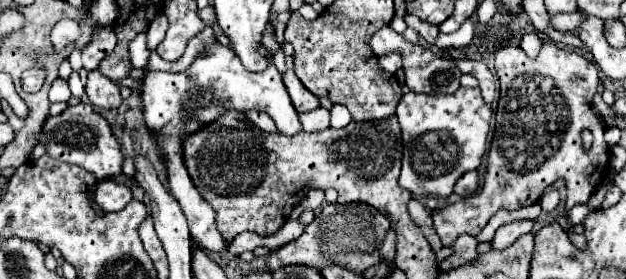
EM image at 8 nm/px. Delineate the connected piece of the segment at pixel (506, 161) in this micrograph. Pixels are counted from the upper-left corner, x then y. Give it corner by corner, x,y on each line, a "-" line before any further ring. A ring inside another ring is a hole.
545,42
539,56
535,60
527,58
521,48
501,48
495,54
495,72
501,80
501,98
495,114
495,136
491,142
489,158
487,158
487,172
485,172
485,182
483,188
467,198
461,198
459,202
445,204
433,214
435,230
443,242
443,246
451,246
461,234
471,234
477,236
489,218
505,208
505,210
517,210
523,206
535,204
543,190
547,186
553,186
555,180
563,178
567,184
567,197
565,202
566,213
575,206
575,204
585,204
591,194
601,186
603,182
603,168
609,164
609,146
603,140
603,124
599,118
591,112
591,100
597,92
599,84
599,70
593,62
589,62
585,56
559,48
551,42
-
583,128
591,130
593,134
593,146
587,152
581,146
581,132

